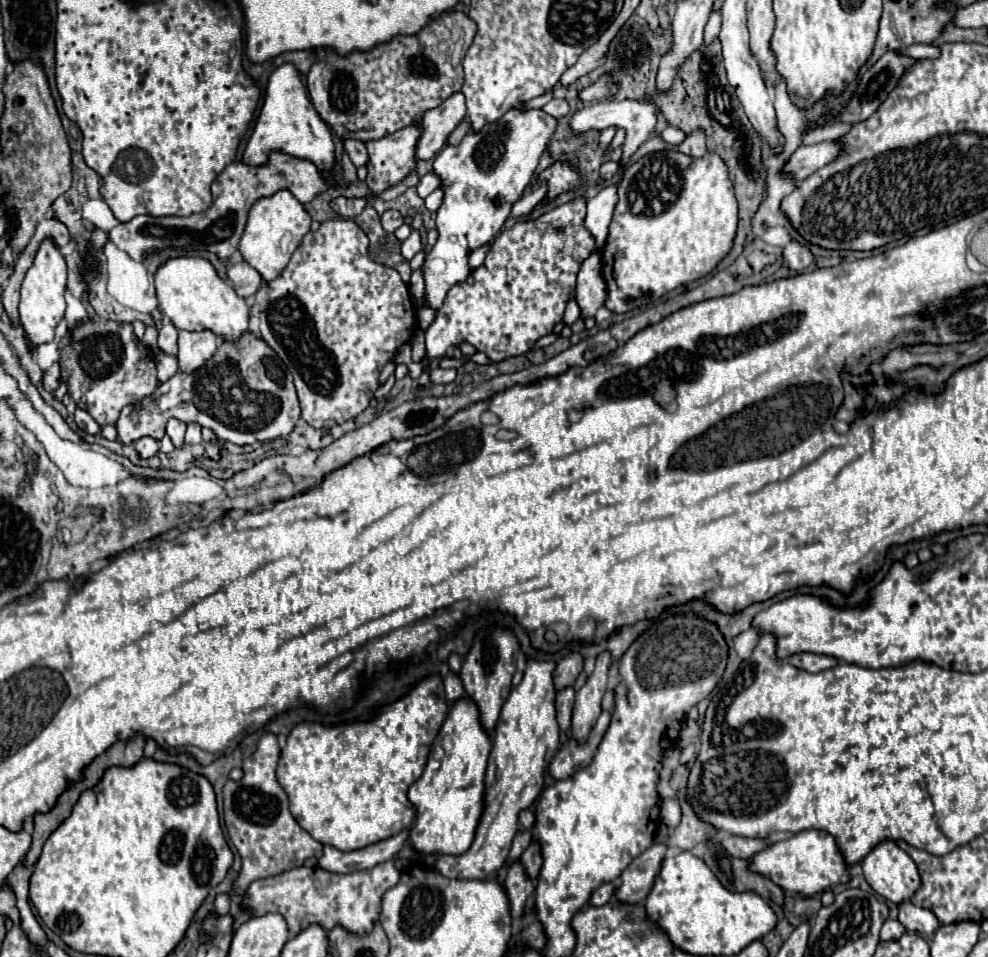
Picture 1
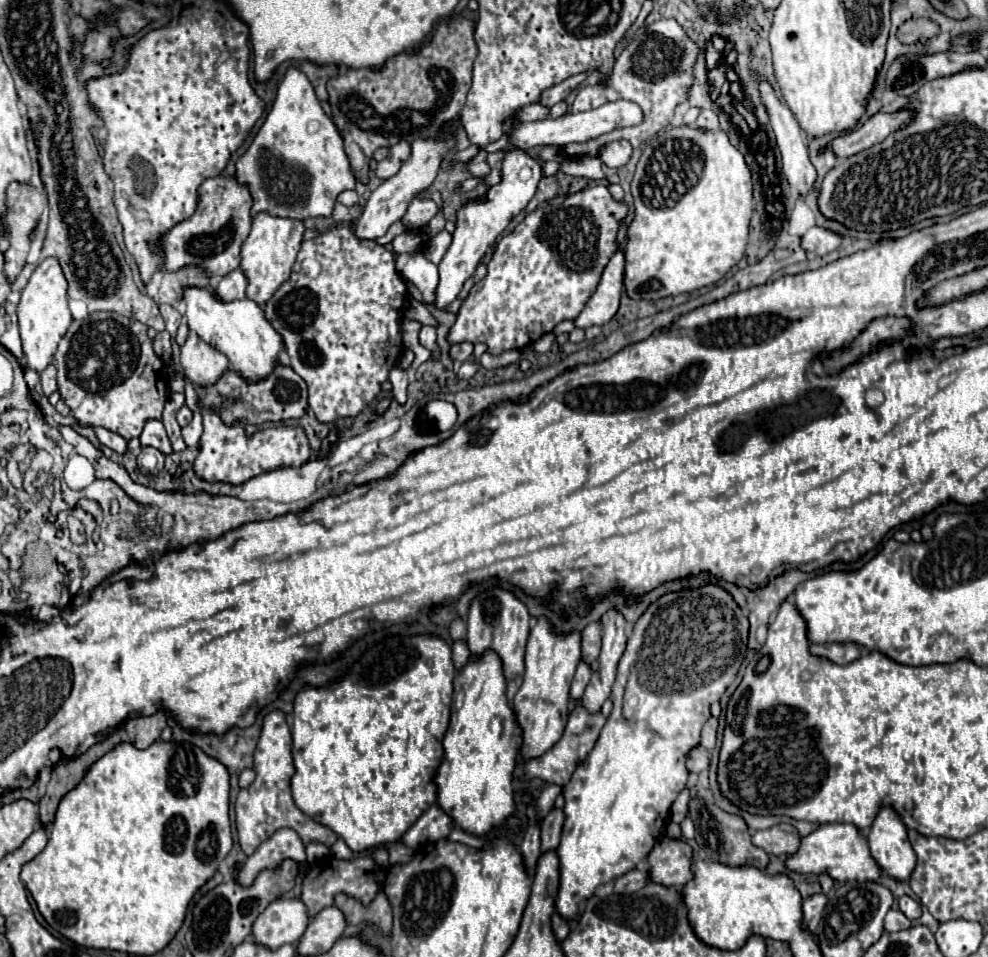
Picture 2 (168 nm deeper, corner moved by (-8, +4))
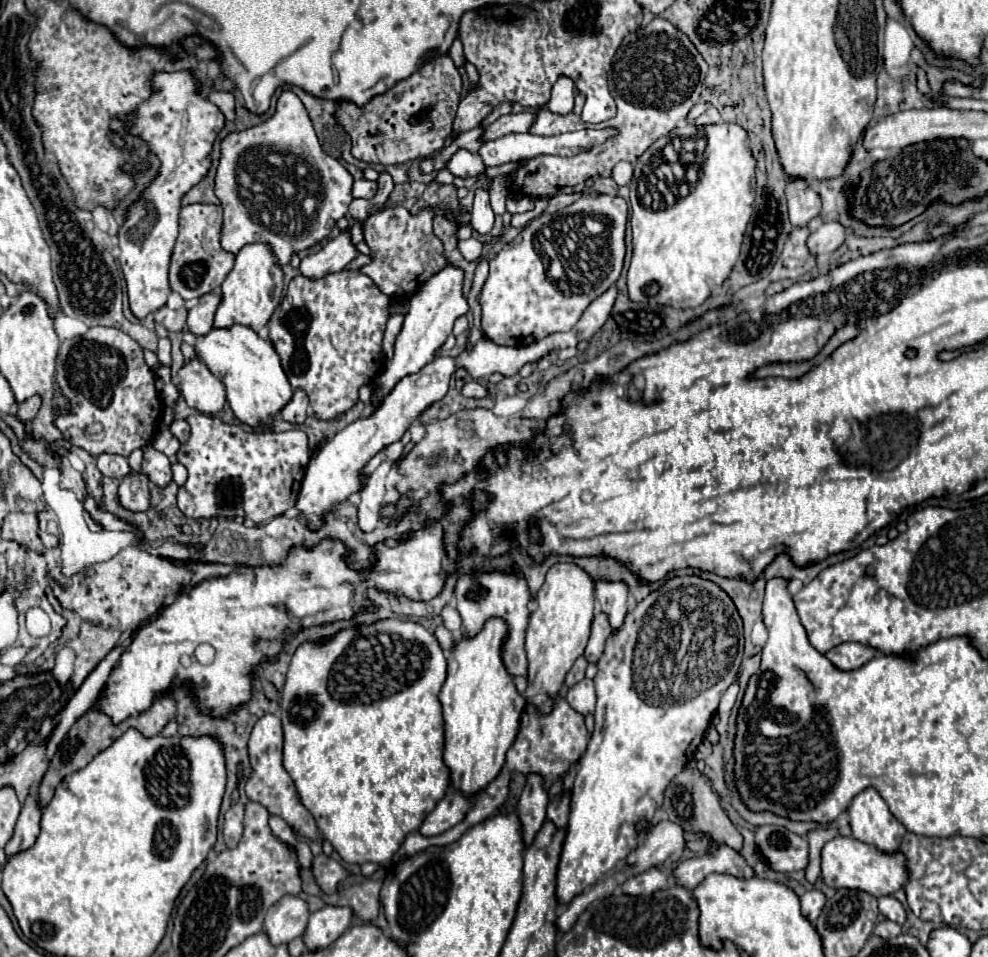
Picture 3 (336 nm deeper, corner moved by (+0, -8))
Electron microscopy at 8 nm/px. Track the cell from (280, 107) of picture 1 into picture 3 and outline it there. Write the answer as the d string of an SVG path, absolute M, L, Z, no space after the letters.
M282 91L276 111L266 123L250 127L242 133L230 133L222 141L222 157L214 187L224 209L222 247L230 253L238 253L244 245L262 241L272 245L280 265L288 265L292 253L308 249L328 237L336 221L348 213L348 205L352 201L352 181L352 175L340 165L340 161L322 151L302 101L292 91Z

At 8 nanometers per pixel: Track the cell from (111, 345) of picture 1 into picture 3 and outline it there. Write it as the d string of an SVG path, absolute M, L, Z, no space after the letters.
M90 327L82 337L62 341L58 349L54 385L60 389L62 397L70 403L70 407L68 409L54 407L56 411L54 423L60 429L62 437L70 441L70 445L82 447L90 455L116 453L128 457L134 449L146 447L152 441L156 427L160 425L162 403L158 399L154 379L156 377L152 369L144 363L142 347L132 337L114 327Z

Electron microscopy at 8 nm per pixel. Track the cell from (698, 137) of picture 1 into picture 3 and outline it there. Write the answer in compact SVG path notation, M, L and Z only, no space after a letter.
M710 107L706 113L702 113L694 123L696 123L696 127L706 127L706 125L718 125L722 119L720 119L720 113L714 109L714 107Z

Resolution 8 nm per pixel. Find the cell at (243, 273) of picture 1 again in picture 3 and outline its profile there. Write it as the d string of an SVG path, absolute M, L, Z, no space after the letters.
M212 291L208 295L202 295L198 305L194 305L188 311L188 329L194 335L204 335L214 327L214 315L216 315L220 301L222 301L222 295Z

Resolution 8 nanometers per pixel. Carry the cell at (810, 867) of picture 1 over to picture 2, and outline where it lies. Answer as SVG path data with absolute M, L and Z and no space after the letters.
M826 823L802 839L800 849L786 861L788 869L798 873L828 873L836 881L880 881L882 869L868 851L864 833L850 823Z

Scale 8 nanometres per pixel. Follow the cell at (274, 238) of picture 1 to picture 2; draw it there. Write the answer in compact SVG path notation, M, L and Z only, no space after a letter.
M258 213L254 217L252 231L248 239L242 243L242 251L240 251L240 269L248 279L248 285L246 285L248 299L252 299L258 305L264 305L276 293L276 289L284 281L288 281L288 275L292 271L292 265L302 245L304 231L306 231L304 223L296 219L272 217L268 213Z

